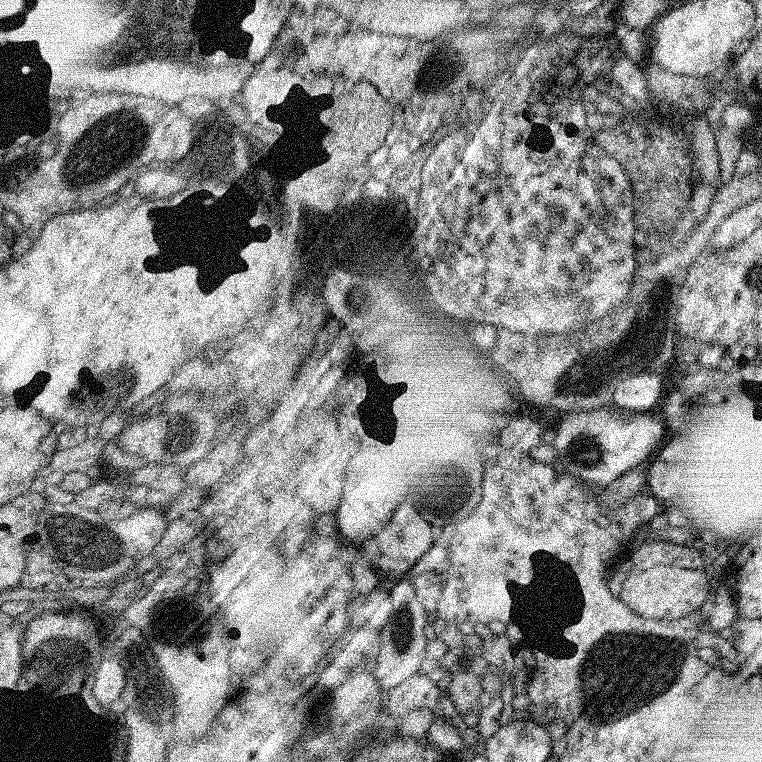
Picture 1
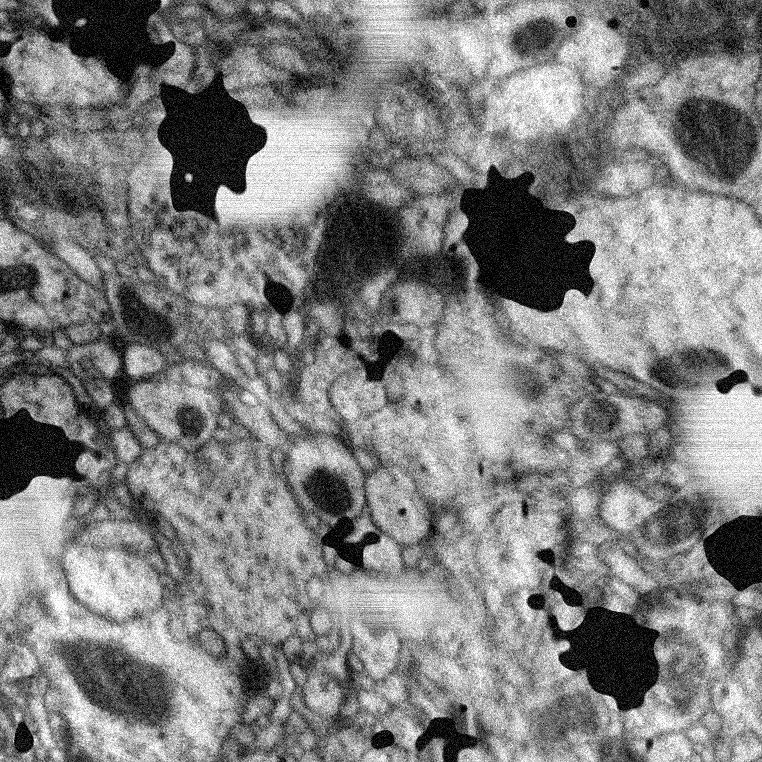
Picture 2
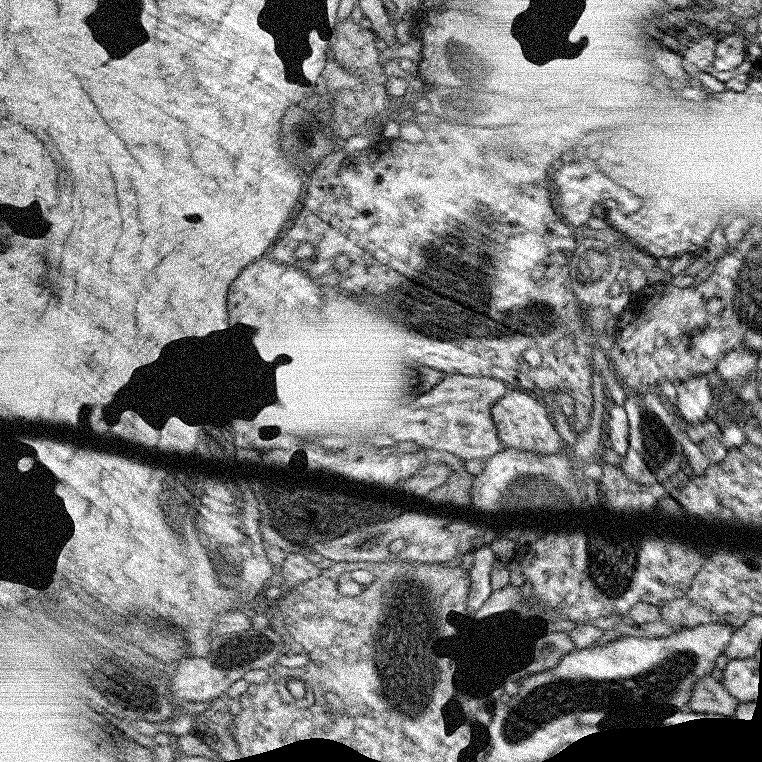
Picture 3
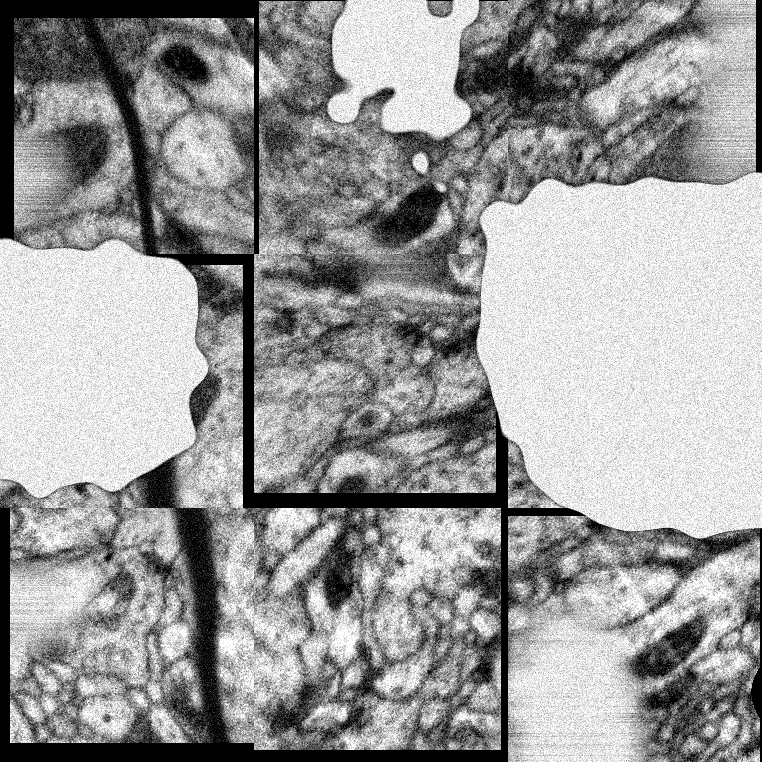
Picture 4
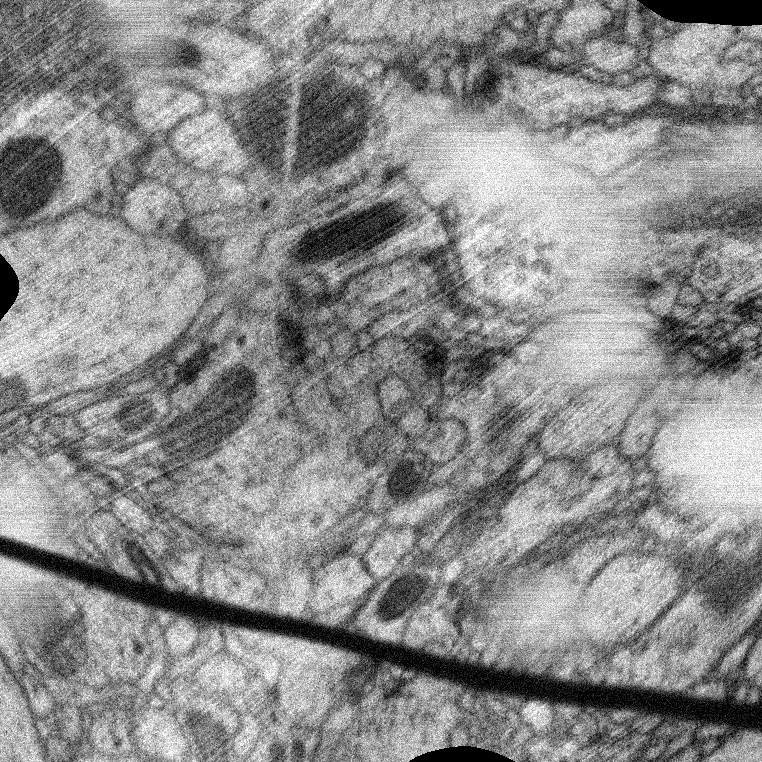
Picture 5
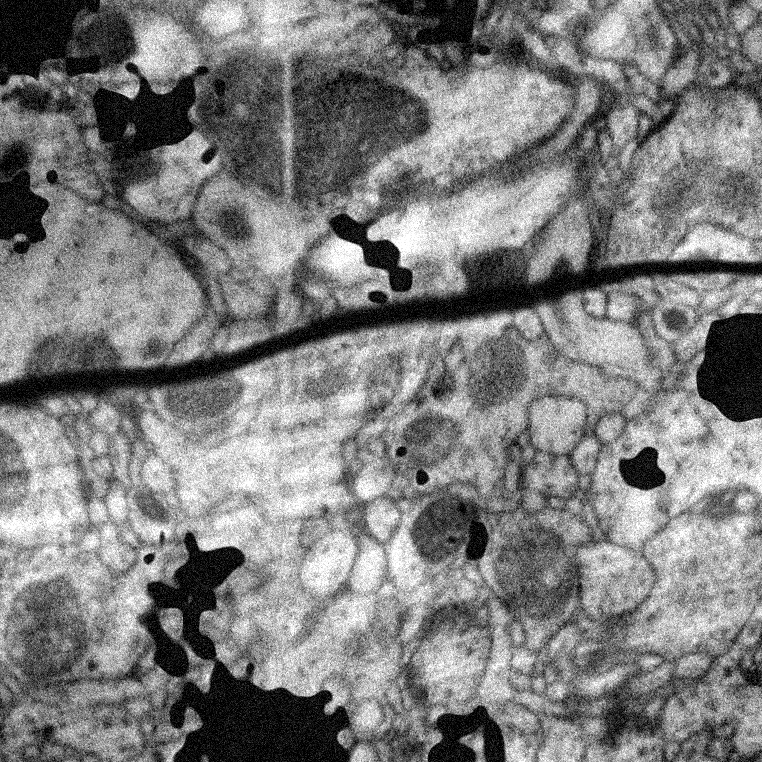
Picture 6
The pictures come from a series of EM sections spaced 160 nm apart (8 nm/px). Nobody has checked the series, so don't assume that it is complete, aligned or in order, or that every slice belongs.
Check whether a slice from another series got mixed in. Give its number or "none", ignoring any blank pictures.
3

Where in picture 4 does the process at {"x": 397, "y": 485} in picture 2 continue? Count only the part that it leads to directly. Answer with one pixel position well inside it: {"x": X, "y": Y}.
{"x": 295, "y": 513}

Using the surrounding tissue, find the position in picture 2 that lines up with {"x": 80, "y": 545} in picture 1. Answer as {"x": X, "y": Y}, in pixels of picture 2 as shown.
{"x": 681, "y": 524}

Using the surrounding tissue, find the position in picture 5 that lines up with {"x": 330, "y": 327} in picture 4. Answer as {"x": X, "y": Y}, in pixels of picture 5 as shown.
{"x": 343, "y": 352}

